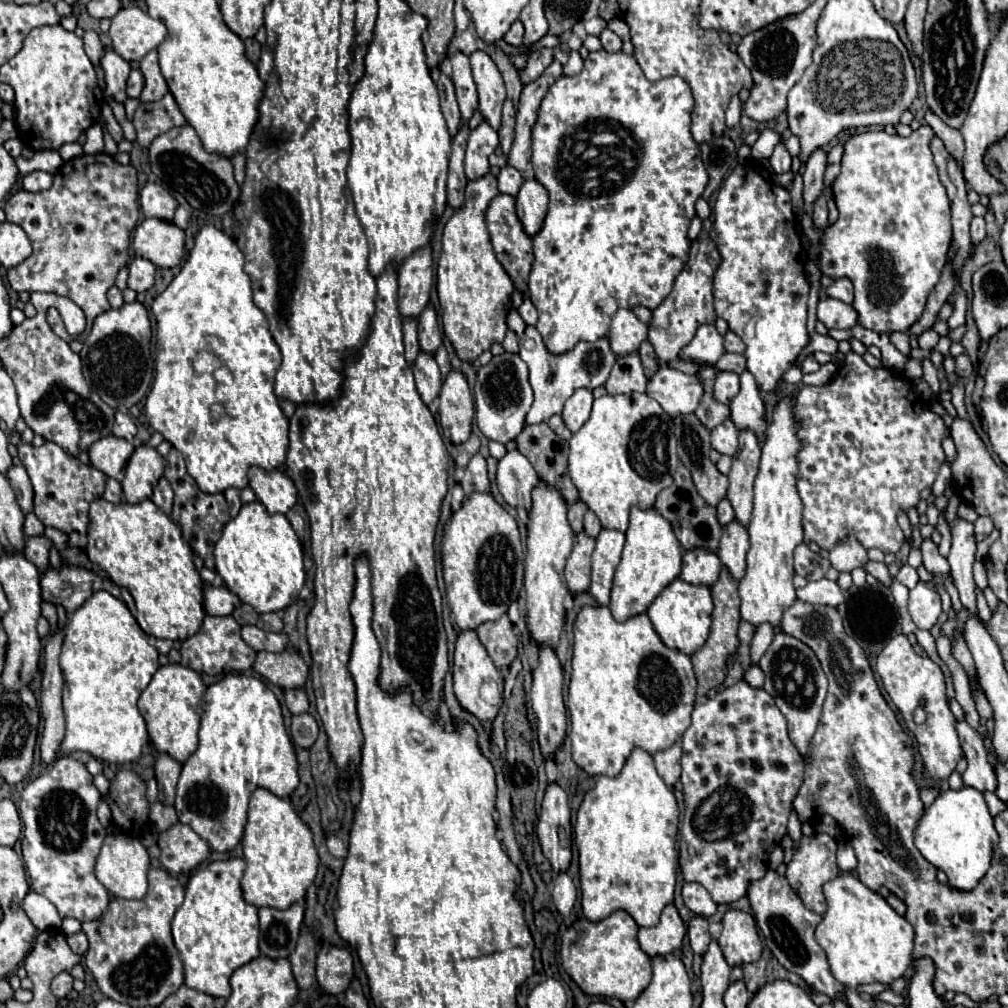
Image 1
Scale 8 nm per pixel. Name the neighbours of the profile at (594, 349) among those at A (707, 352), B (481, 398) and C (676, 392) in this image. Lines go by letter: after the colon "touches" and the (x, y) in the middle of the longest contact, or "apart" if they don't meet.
A: apart
B: touches (529, 383)
C: apart

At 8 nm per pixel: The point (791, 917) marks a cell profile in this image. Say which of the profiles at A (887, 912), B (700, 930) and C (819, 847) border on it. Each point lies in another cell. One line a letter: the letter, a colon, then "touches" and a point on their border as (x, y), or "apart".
A: touches (825, 954)
B: apart
C: touches (800, 897)

